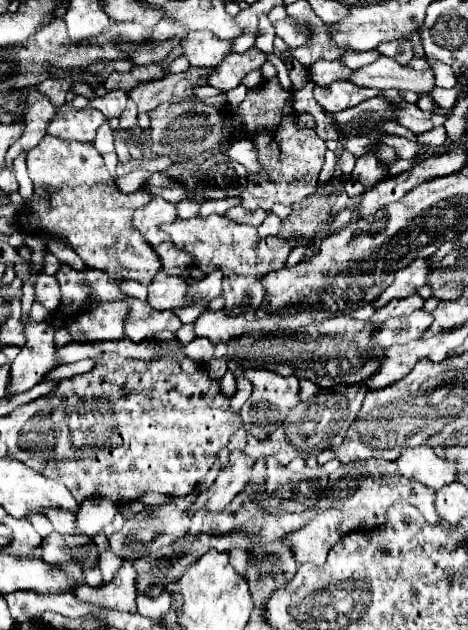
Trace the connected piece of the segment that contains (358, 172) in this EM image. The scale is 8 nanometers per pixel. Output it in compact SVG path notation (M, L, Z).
M369 152L358 157L356 167L352 171L352 175L364 185L364 187L372 187L380 177L384 177L386 167L380 165L374 153Z

